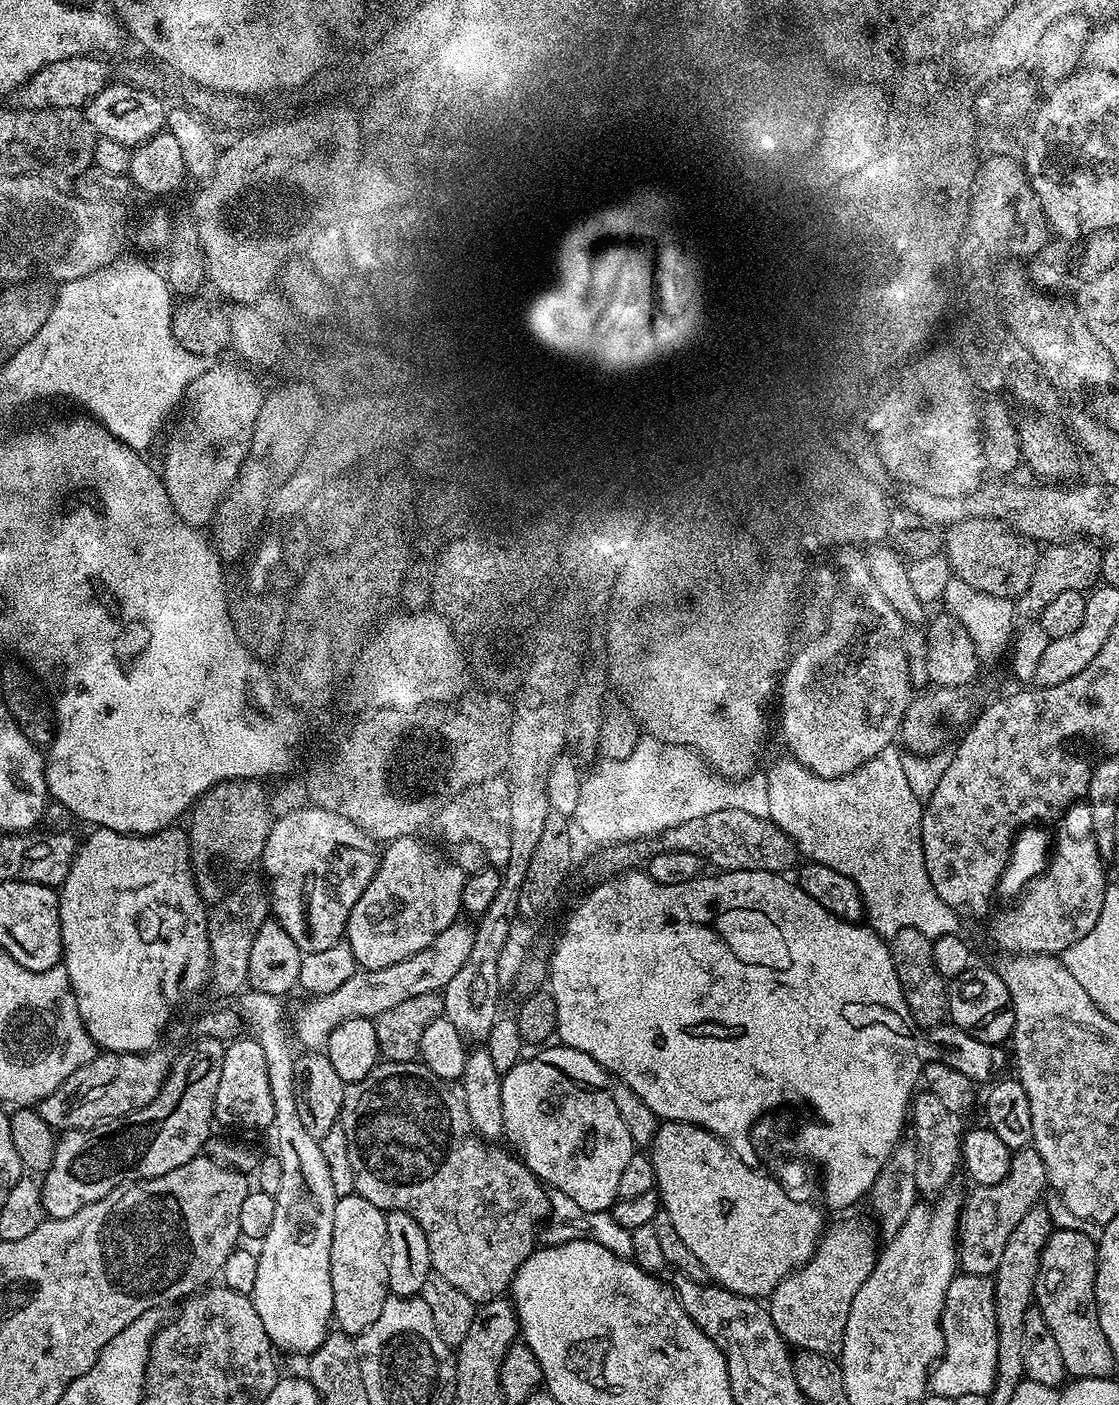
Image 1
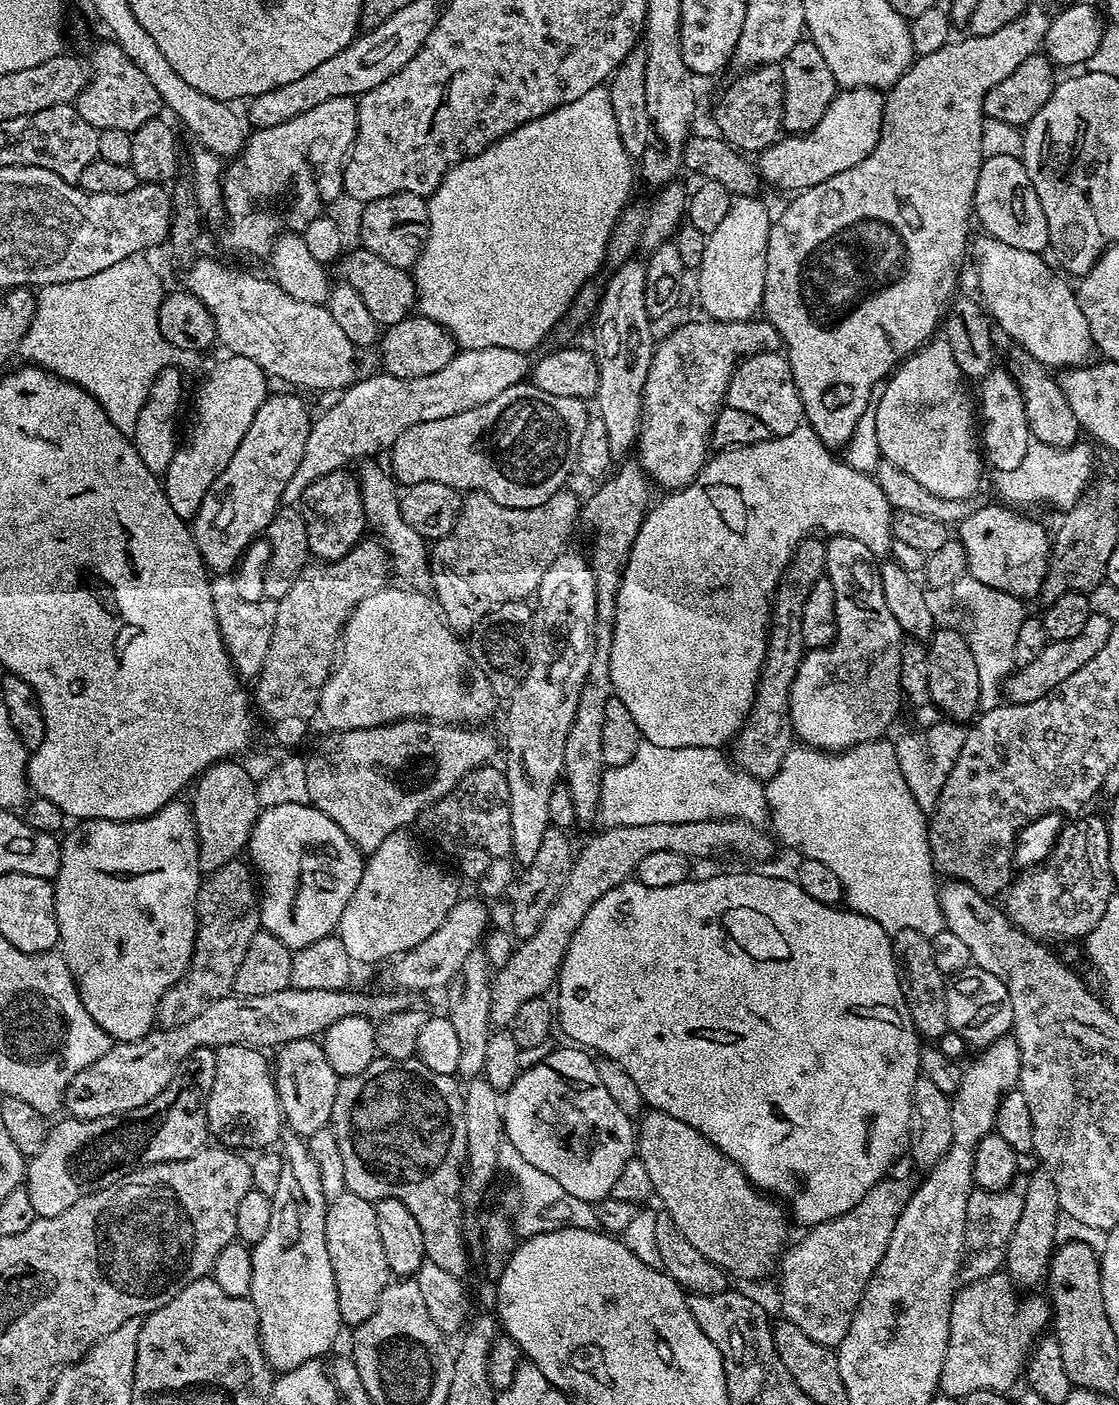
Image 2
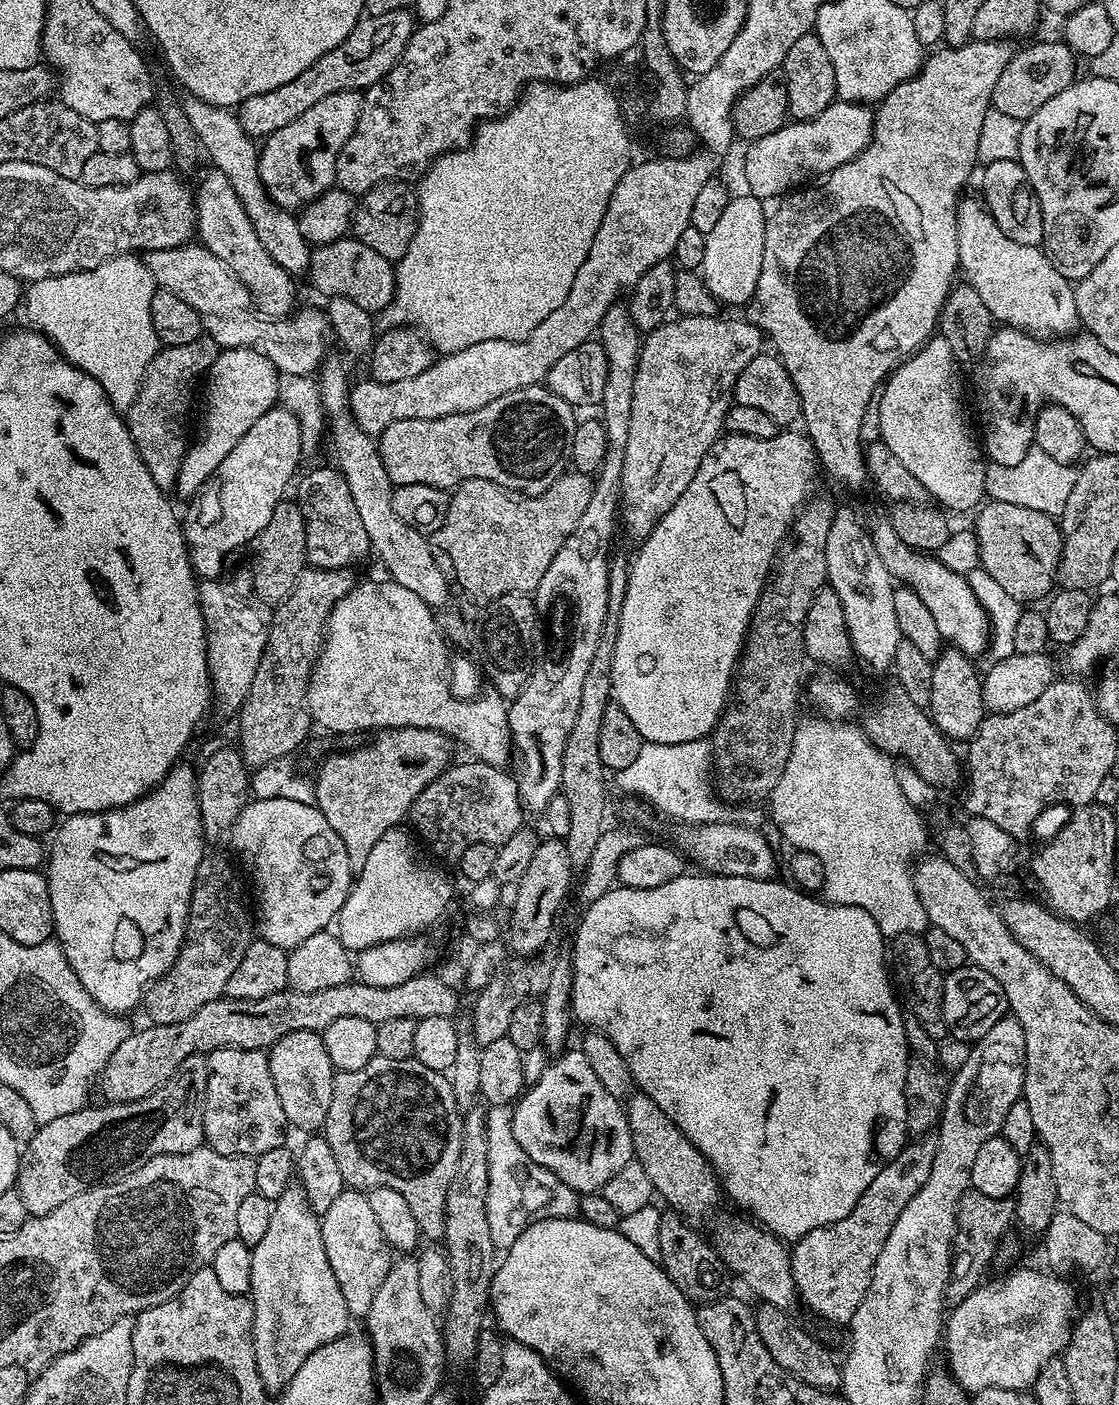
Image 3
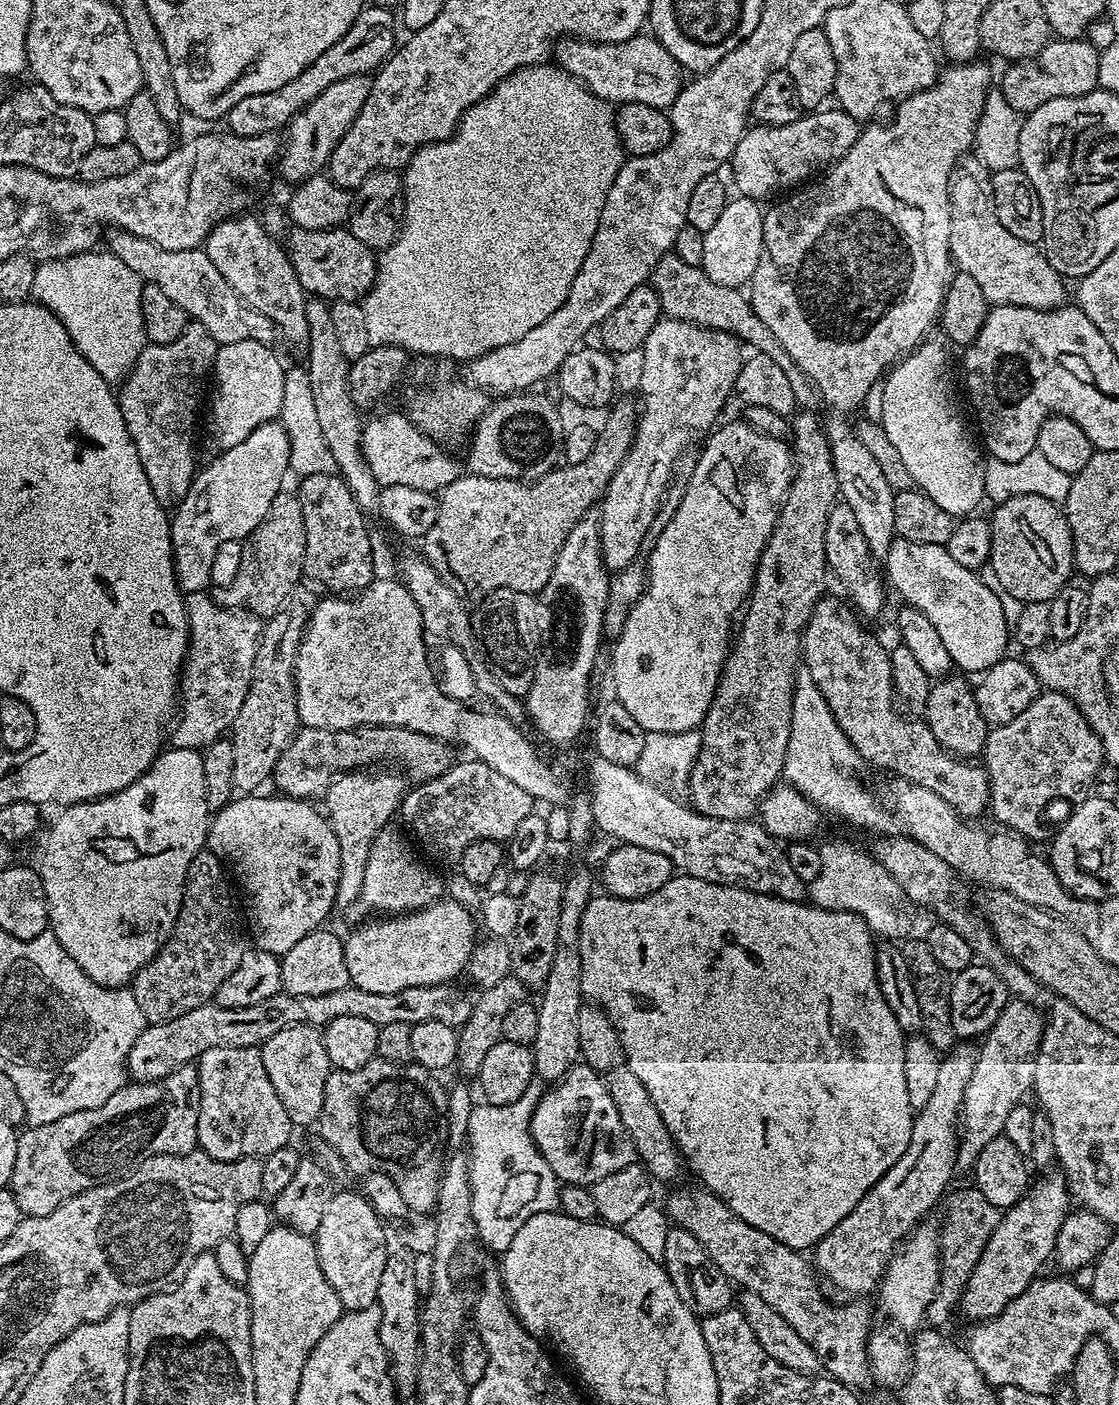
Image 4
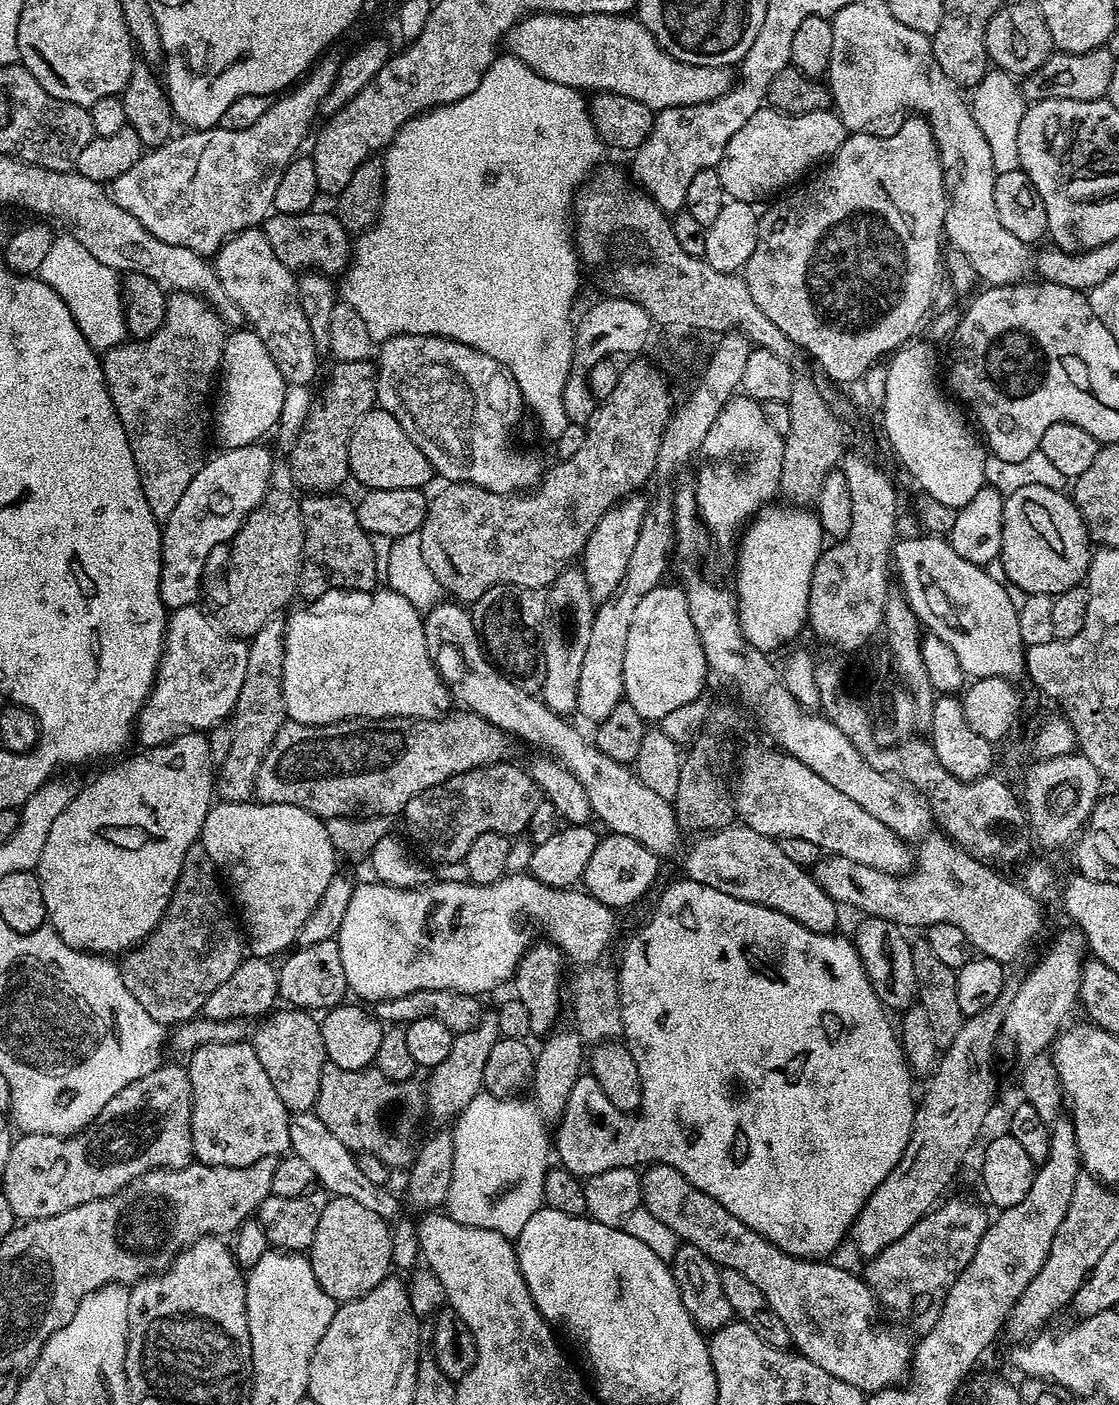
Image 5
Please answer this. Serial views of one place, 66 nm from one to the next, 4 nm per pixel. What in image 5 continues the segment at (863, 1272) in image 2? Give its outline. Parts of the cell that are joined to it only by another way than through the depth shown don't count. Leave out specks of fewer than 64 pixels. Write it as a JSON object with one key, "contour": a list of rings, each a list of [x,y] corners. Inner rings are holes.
{"contour":[[[997,1002],[967,1017],[958,1030],[958,1038],[943,1049],[936,1071],[927,1081],[928,1089],[915,1105],[912,1133],[898,1166],[886,1174],[882,1186],[870,1194],[852,1223],[850,1240],[856,1243],[857,1250],[864,1258],[877,1256],[883,1248],[902,1238],[902,1234],[909,1232],[921,1218],[937,1207],[948,1183],[955,1178],[964,1155],[979,1138],[988,1120],[988,1111],[996,1100],[992,1051],[996,1048],[996,1039],[1002,1036],[1005,1011],[1005,1005]]]}

